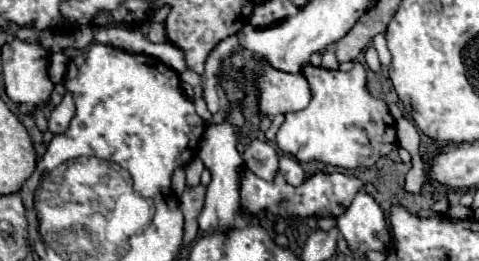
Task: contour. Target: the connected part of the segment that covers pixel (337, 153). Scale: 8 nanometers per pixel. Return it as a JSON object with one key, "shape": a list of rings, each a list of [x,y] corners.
{"shape":[[[354,63],[350,71],[328,71],[306,65],[302,71],[312,89],[312,101],[306,109],[288,113],[282,129],[276,133],[276,145],[300,163],[320,161],[342,169],[372,167],[380,157],[398,147],[394,119],[384,101],[374,99],[366,89],[366,67]]]}

